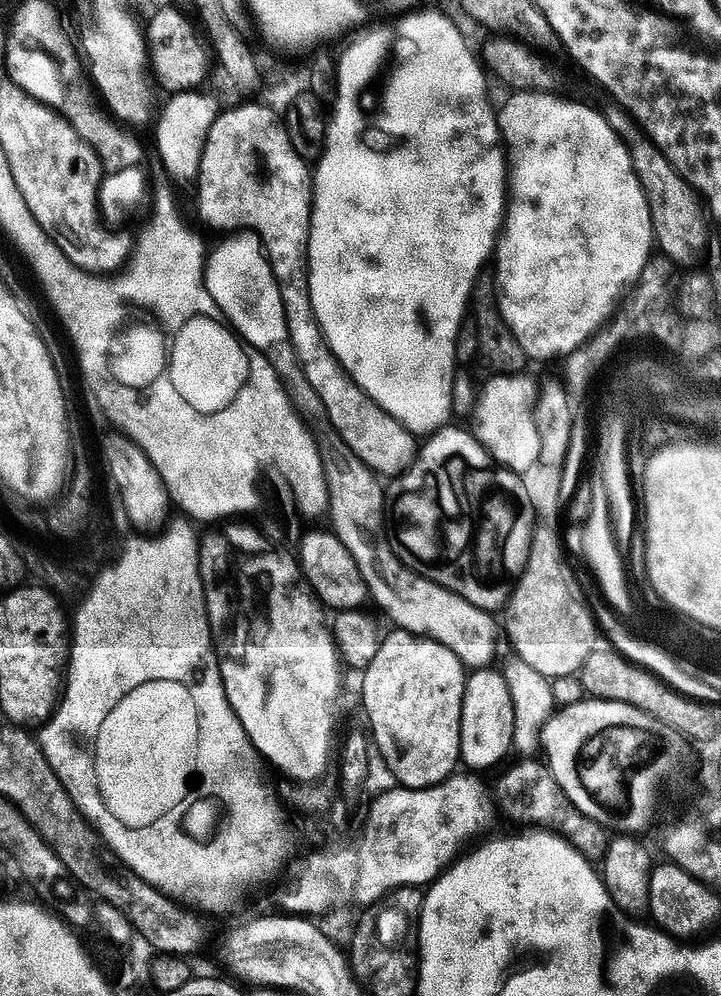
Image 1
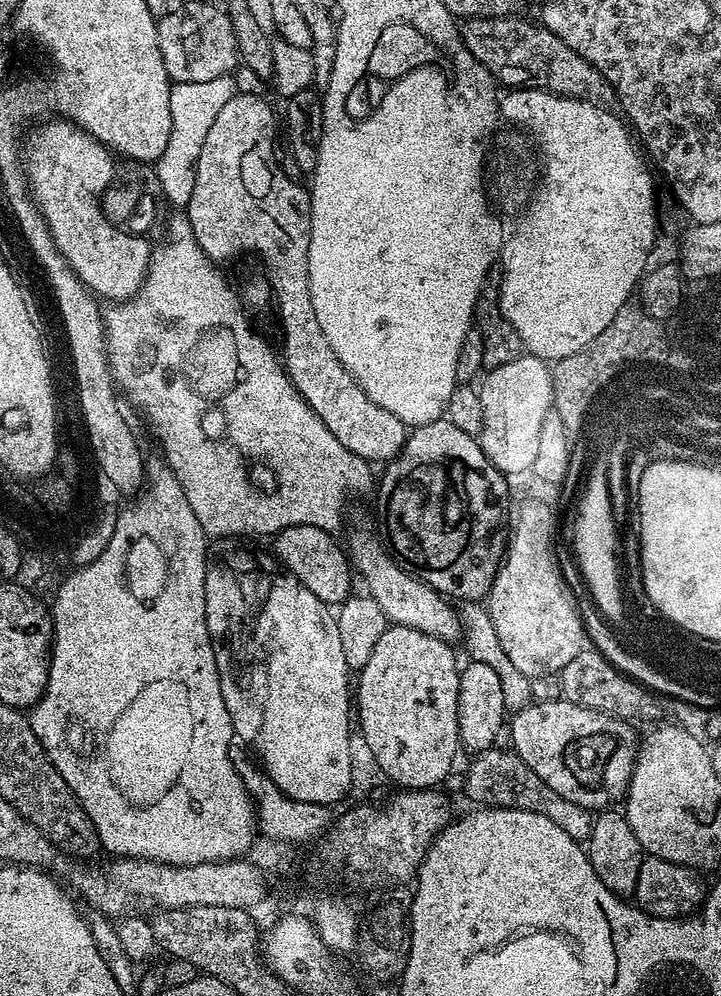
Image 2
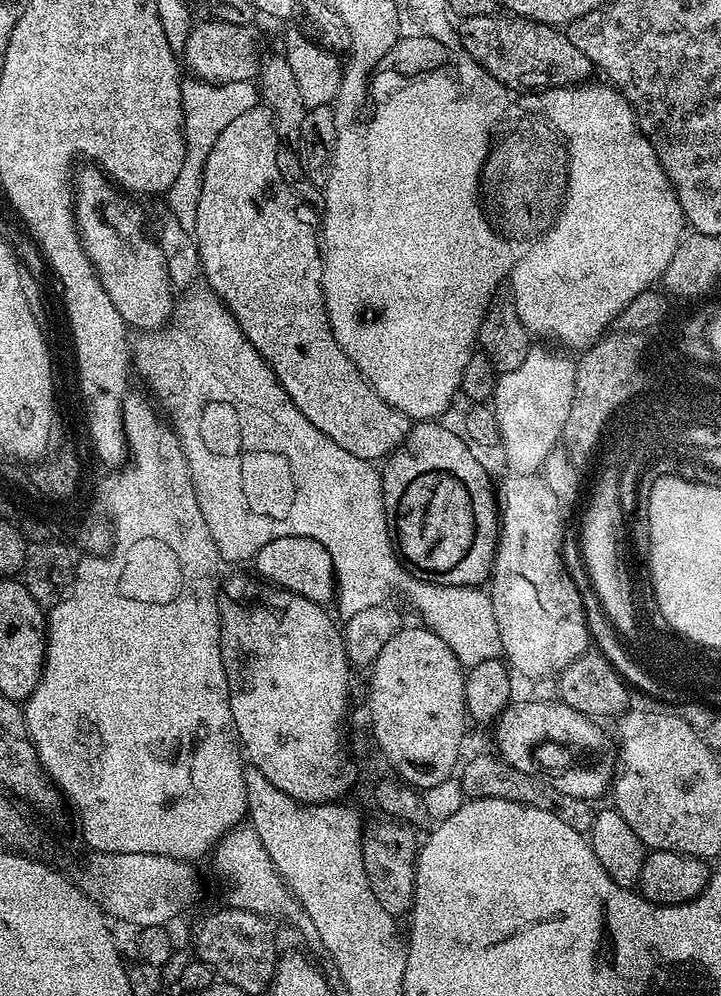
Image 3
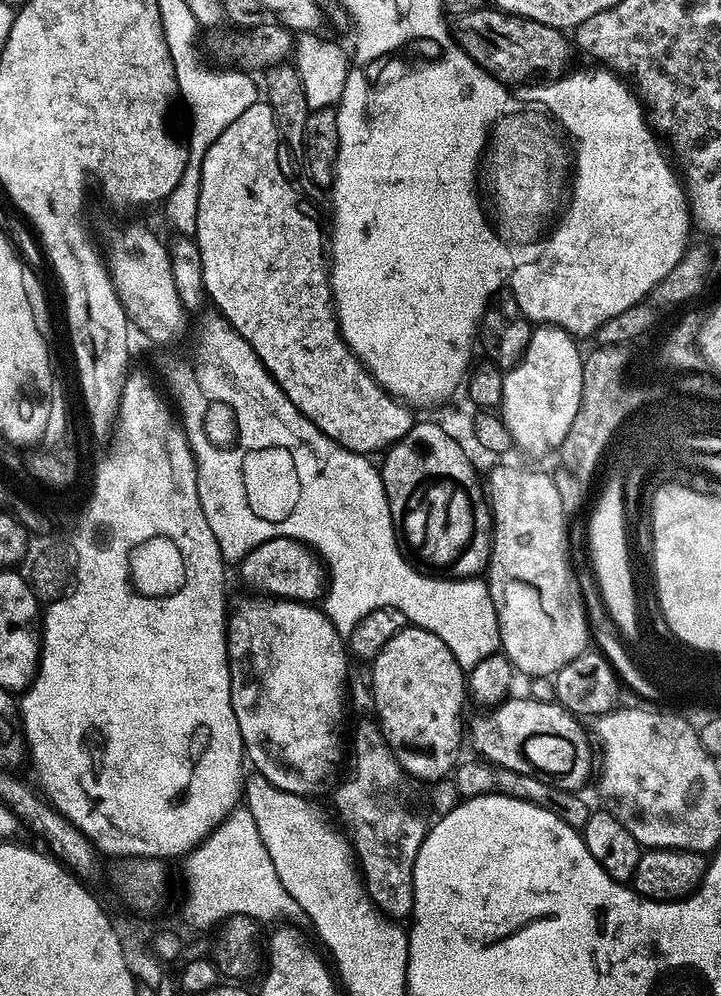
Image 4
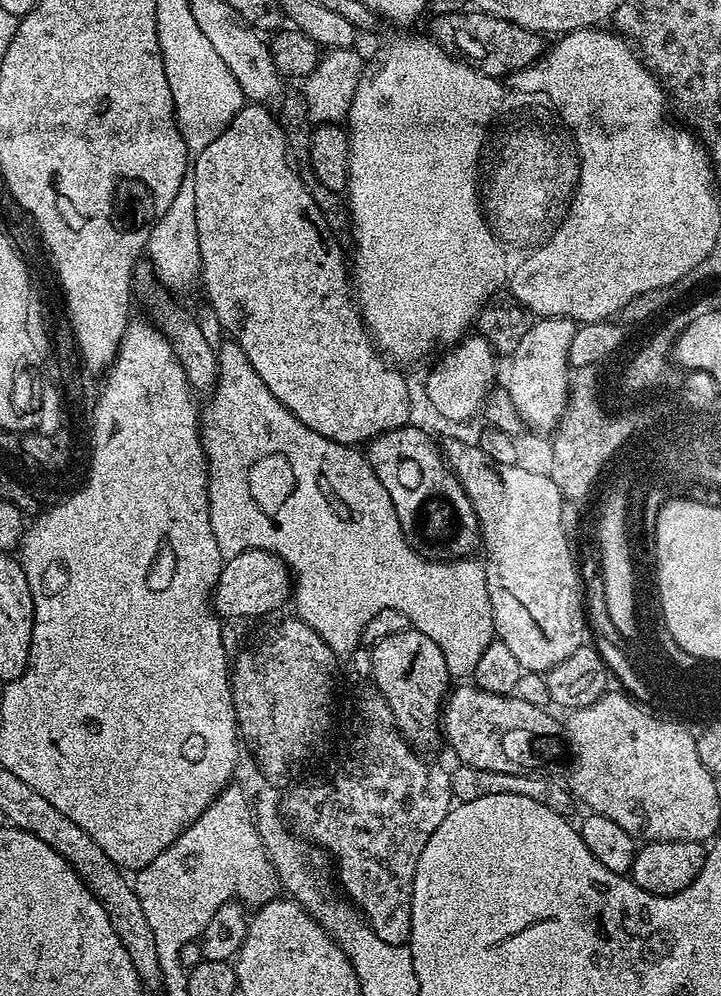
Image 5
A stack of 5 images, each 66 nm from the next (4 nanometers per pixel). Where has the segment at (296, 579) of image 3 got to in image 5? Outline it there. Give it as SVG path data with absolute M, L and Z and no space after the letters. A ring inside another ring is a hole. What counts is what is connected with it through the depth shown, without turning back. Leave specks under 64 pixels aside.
M251 548L223 561L214 593L214 611L221 618L233 616L236 620L244 620L247 616L264 616L282 607L287 600L289 603L293 592L294 580L288 565L275 552Z

